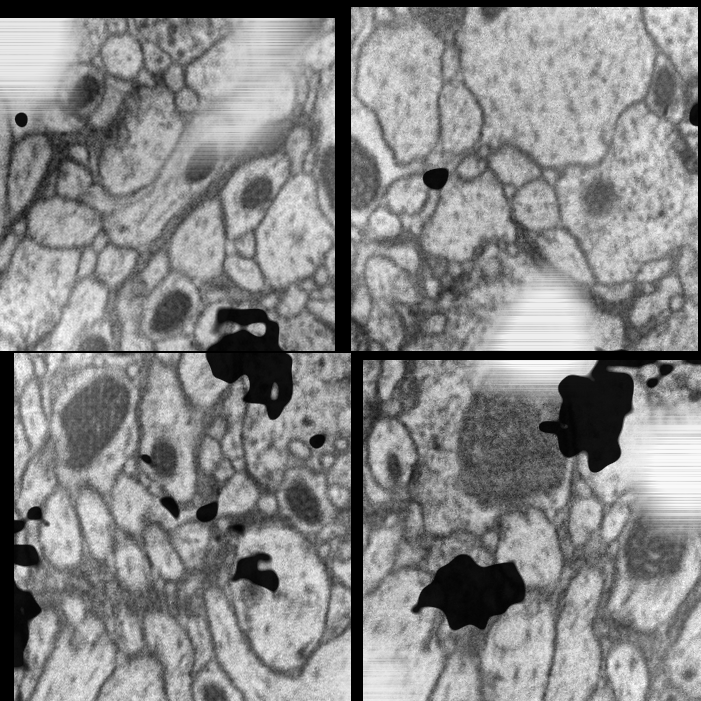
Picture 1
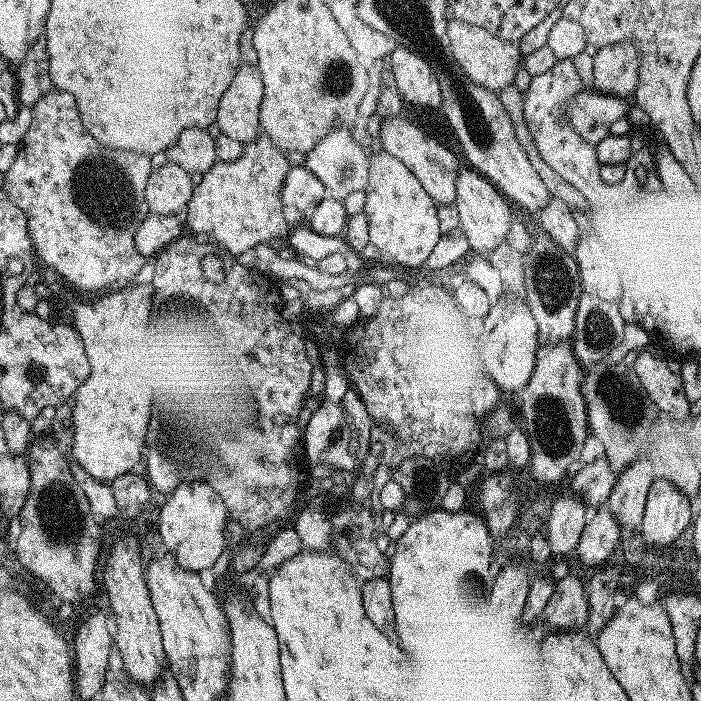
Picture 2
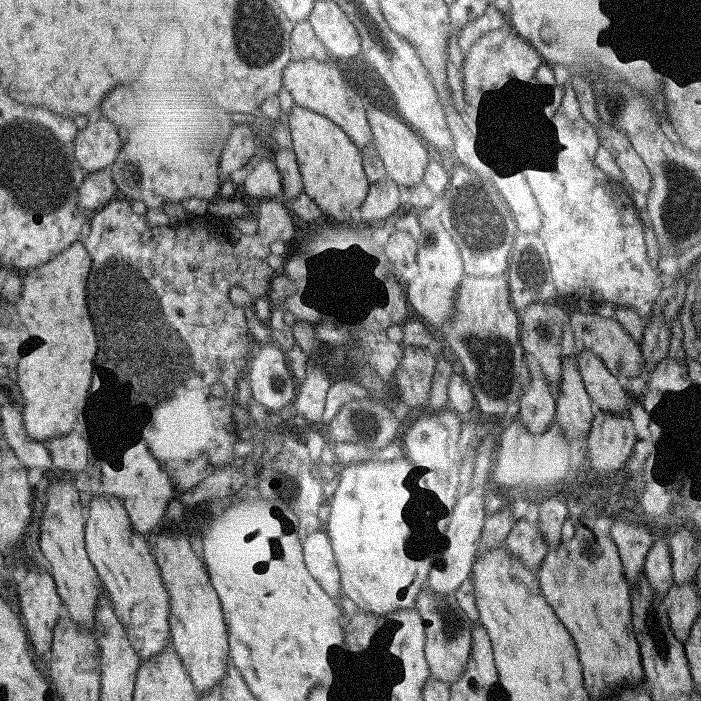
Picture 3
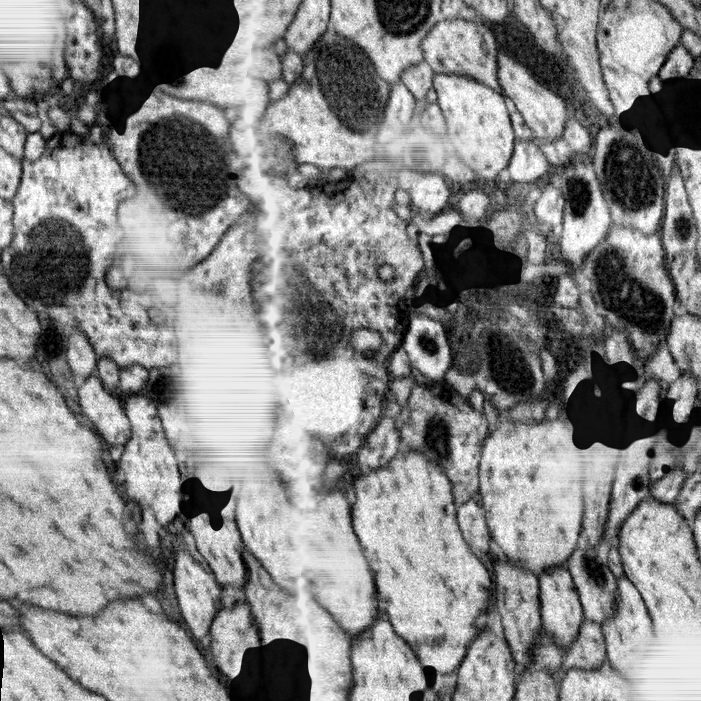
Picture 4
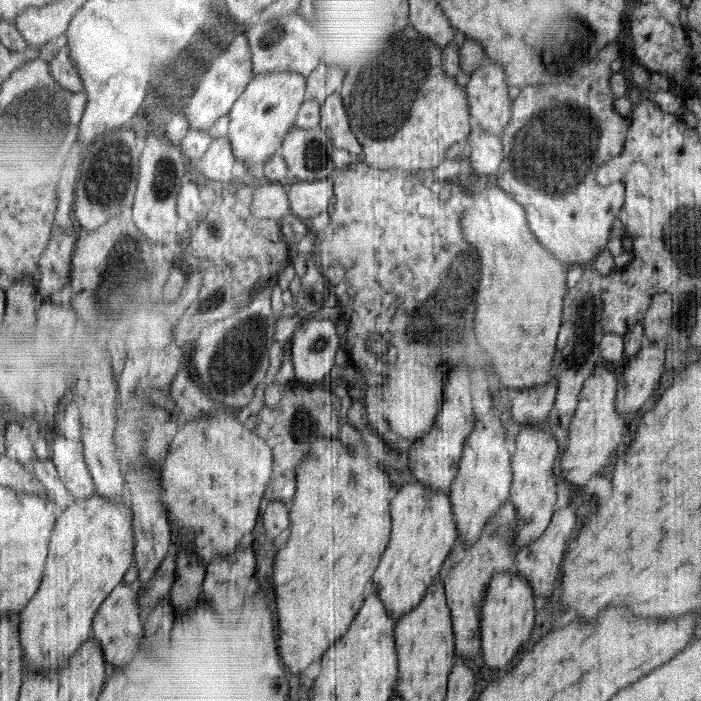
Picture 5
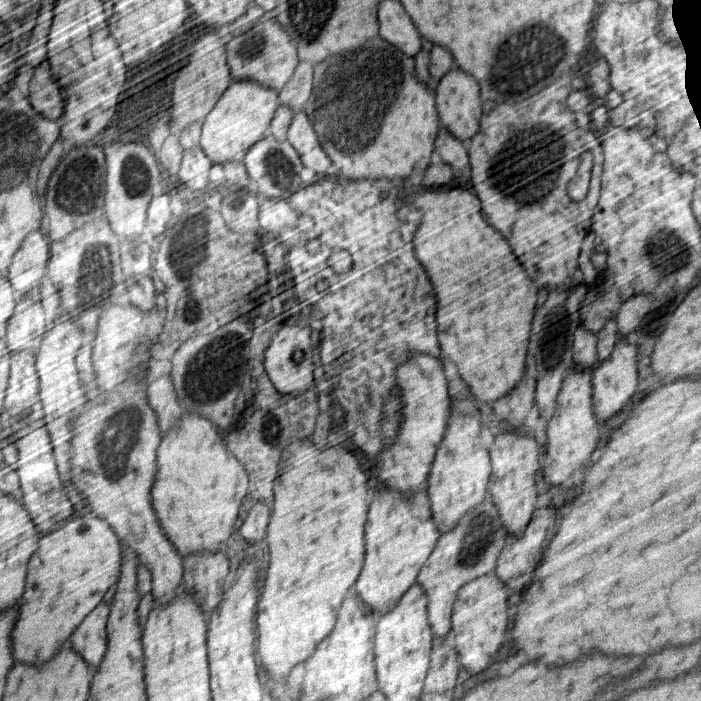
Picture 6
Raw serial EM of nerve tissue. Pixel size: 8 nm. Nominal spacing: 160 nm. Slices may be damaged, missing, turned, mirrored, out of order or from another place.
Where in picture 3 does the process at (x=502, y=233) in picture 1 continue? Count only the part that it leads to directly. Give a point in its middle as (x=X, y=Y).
(x=179, y=158)

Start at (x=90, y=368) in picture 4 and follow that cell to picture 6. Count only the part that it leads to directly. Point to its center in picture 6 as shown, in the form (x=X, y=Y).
(x=632, y=311)

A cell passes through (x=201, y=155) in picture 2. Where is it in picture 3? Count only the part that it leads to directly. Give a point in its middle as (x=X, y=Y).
(x=121, y=106)

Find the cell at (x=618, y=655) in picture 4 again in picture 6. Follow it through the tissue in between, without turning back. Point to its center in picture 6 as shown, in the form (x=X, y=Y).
(x=89, y=638)

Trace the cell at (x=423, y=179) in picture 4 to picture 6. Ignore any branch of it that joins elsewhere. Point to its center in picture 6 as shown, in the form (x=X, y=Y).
(x=274, y=213)

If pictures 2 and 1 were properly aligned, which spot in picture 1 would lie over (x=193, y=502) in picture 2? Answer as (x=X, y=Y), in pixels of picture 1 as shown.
(x=519, y=511)

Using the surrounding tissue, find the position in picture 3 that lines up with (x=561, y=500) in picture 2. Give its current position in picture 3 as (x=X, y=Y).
(x=495, y=452)

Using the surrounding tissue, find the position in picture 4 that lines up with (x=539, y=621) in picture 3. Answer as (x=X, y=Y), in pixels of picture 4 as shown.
(x=691, y=588)

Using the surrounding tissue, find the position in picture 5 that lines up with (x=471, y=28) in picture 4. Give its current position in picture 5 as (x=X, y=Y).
(x=272, y=35)

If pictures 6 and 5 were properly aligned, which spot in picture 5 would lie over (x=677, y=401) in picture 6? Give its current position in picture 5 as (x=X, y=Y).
(x=698, y=388)

